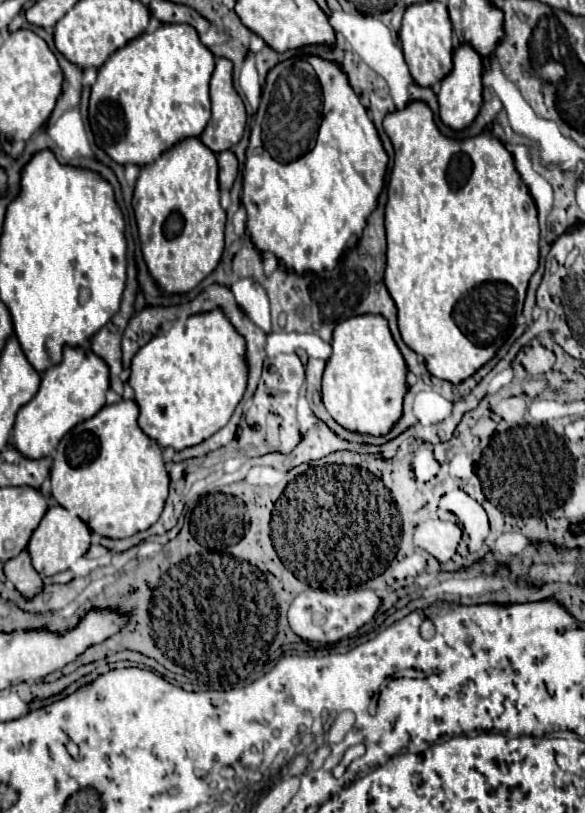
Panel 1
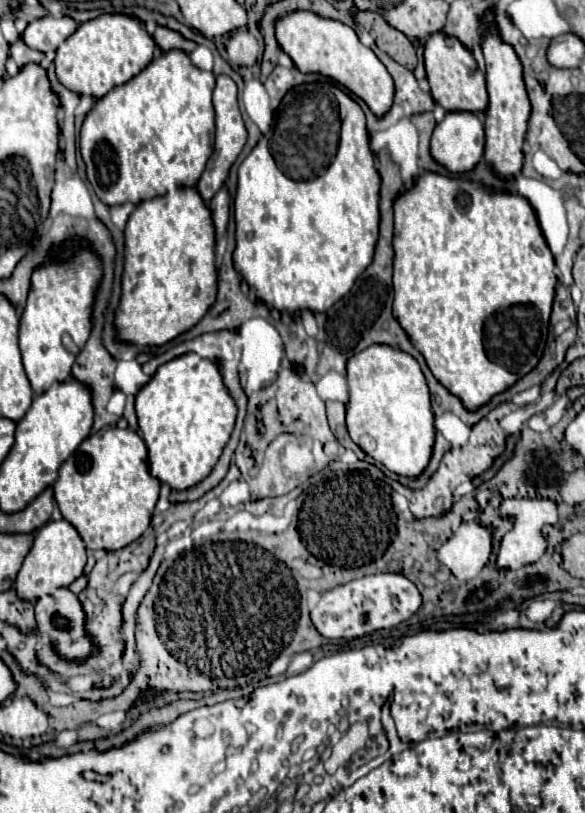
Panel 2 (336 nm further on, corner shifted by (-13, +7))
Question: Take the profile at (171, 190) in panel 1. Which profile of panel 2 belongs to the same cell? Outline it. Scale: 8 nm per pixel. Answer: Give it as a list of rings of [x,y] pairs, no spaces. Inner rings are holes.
[[[184,186],[178,194],[164,194],[136,204],[126,224],[126,262],[122,276],[122,300],[116,316],[120,340],[140,346],[162,346],[180,332],[192,328],[214,304],[218,294],[216,260],[216,230],[208,204],[194,186]]]

